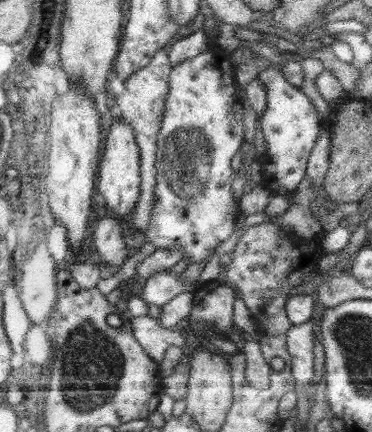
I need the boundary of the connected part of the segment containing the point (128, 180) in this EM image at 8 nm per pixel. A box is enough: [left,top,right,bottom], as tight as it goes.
[97,119,142,216]

